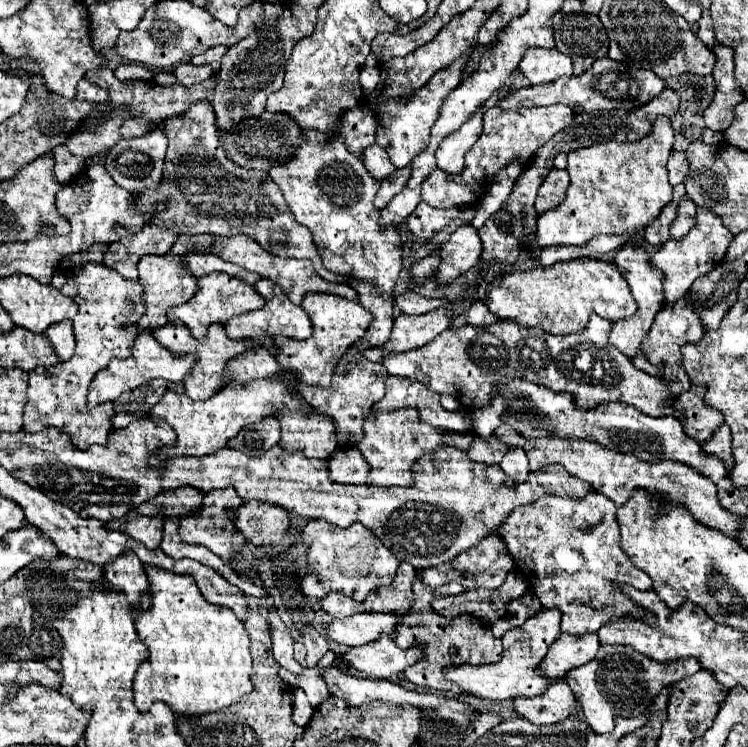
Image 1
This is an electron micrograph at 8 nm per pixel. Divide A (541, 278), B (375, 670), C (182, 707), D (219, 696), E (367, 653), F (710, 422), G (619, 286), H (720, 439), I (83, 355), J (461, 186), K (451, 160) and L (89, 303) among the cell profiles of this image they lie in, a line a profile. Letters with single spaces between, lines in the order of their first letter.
A G
B E
C D
F
H
I L
J
K

